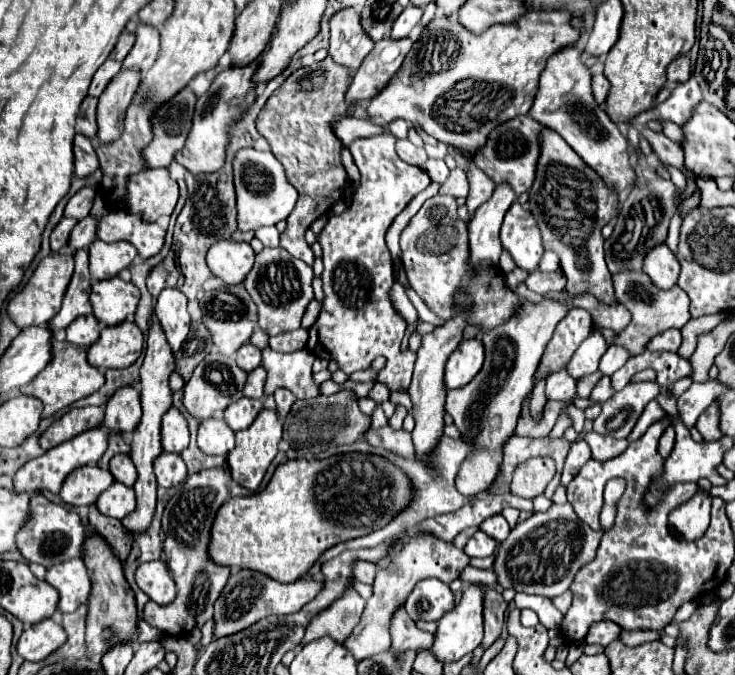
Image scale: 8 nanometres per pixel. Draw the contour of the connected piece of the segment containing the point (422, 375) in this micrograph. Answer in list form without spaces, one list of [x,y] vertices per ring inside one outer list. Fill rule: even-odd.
[[[459,315],[455,319],[449,319],[443,327],[437,327],[433,333],[423,335],[421,347],[417,351],[417,363],[415,363],[415,373],[411,381],[411,401],[413,401],[413,417],[415,417],[415,429],[413,429],[413,443],[415,451],[419,457],[427,457],[431,447],[439,441],[439,435],[443,433],[443,395],[445,395],[445,383],[443,383],[443,367],[451,351],[461,343],[463,327],[467,325],[465,317]]]

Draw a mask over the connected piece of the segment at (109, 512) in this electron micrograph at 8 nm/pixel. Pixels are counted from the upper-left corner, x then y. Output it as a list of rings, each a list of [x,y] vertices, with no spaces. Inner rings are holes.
[[[113,483],[107,491],[103,491],[97,499],[97,509],[113,519],[123,519],[135,509],[135,491],[131,487],[125,487],[123,483]]]

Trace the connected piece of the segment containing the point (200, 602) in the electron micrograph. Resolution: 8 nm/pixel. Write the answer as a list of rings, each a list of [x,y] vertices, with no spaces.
[[[217,467],[217,469],[203,469],[191,477],[187,477],[187,481],[177,489],[177,493],[169,499],[167,507],[165,507],[165,513],[163,513],[163,531],[167,535],[165,539],[165,555],[169,557],[167,559],[167,567],[169,567],[169,573],[173,577],[173,581],[177,583],[177,597],[173,603],[169,605],[157,605],[153,601],[149,601],[145,605],[145,611],[143,611],[143,619],[157,627],[163,635],[171,635],[171,637],[183,637],[187,635],[193,627],[201,627],[207,619],[213,617],[213,603],[215,599],[219,597],[219,593],[223,591],[227,579],[229,579],[229,573],[231,569],[229,567],[223,567],[223,565],[217,565],[213,563],[213,559],[209,557],[209,541],[211,541],[211,525],[215,521],[215,515],[219,511],[219,507],[229,499],[229,491],[227,491],[227,481],[231,477],[225,473],[223,467]]]

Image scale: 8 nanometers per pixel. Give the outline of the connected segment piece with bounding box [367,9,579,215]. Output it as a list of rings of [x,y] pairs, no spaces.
[[[553,9],[553,11],[529,11],[529,15],[523,15],[517,23],[511,23],[511,25],[493,25],[493,27],[489,27],[487,31],[483,31],[481,35],[475,35],[475,33],[467,31],[459,21],[449,21],[447,17],[435,17],[435,19],[423,29],[423,33],[419,35],[419,39],[413,41],[413,49],[405,55],[405,59],[403,59],[399,71],[393,75],[393,79],[391,79],[389,85],[383,89],[383,93],[379,93],[375,99],[371,99],[371,103],[369,103],[369,107],[367,107],[369,117],[371,117],[373,123],[377,123],[377,125],[381,125],[381,127],[387,127],[387,125],[389,125],[391,121],[395,121],[395,119],[405,119],[405,121],[409,121],[413,127],[421,127],[427,135],[435,137],[437,141],[441,141],[441,143],[445,143],[445,145],[453,145],[453,147],[457,147],[459,151],[463,151],[463,153],[467,155],[467,161],[469,161],[469,163],[467,163],[467,179],[469,179],[469,185],[471,185],[471,191],[469,191],[469,197],[467,197],[467,209],[469,209],[469,215],[475,215],[475,209],[477,209],[479,205],[483,205],[483,203],[491,197],[491,191],[495,189],[495,183],[473,163],[473,155],[475,155],[479,149],[485,147],[487,135],[489,135],[495,127],[499,127],[501,123],[505,123],[505,121],[509,121],[509,119],[513,119],[513,117],[517,117],[517,115],[527,115],[527,111],[529,111],[531,105],[533,105],[533,97],[535,97],[537,85],[539,85],[539,75],[541,75],[541,71],[545,69],[547,59],[549,59],[555,51],[559,51],[559,49],[563,49],[563,47],[575,43],[577,39],[579,39],[579,31],[575,31],[575,29],[569,25],[569,11],[555,11],[555,9]]]

